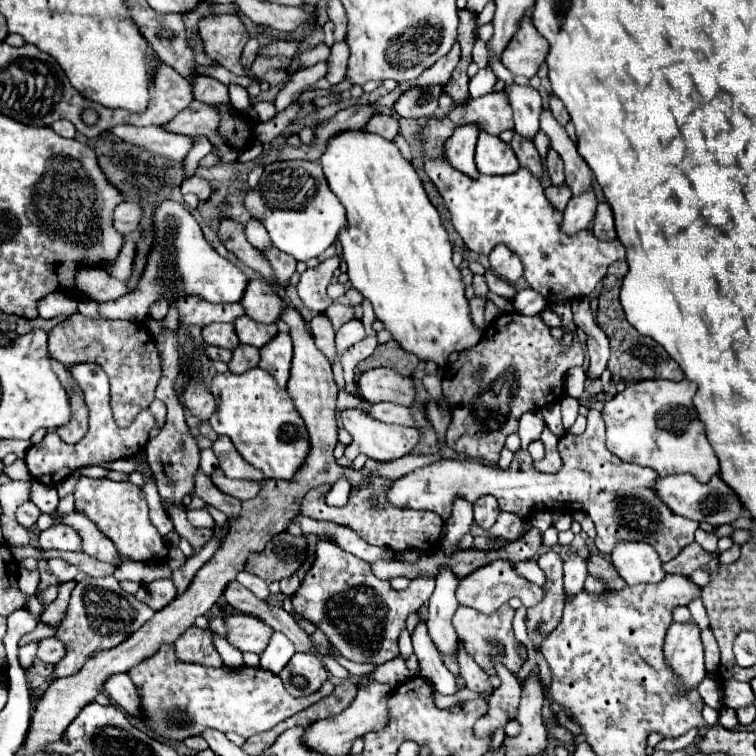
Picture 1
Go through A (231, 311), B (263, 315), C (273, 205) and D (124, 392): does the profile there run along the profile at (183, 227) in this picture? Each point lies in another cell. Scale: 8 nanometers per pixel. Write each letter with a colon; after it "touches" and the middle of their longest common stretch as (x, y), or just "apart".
A: touches (206, 299)
B: touches (243, 290)
C: apart
D: touches (121, 319)

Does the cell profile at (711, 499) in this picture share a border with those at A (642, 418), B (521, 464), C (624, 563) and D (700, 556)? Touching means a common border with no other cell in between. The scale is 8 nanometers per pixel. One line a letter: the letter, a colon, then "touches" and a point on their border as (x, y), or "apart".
A: touches (692, 476)
B: touches (668, 505)
C: apart
D: apart

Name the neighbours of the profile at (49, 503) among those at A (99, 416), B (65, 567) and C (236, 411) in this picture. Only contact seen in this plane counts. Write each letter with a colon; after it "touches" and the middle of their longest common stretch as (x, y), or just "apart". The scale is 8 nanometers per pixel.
A: touches (43, 483)
B: apart
C: apart

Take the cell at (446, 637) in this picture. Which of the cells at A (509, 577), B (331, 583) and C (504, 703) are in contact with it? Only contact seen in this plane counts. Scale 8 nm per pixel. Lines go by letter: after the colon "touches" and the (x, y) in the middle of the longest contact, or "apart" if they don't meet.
A: touches (455, 592)
B: touches (434, 588)
C: apart

